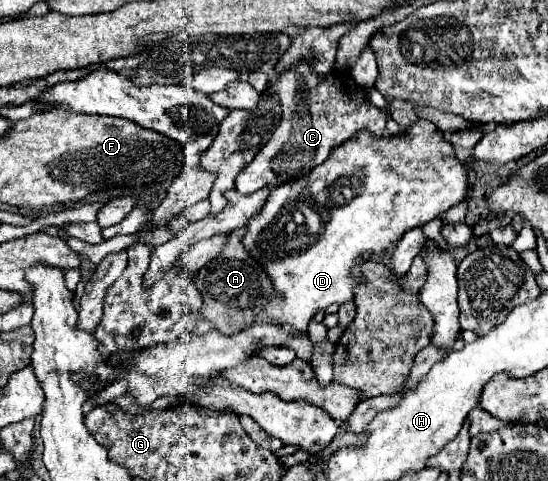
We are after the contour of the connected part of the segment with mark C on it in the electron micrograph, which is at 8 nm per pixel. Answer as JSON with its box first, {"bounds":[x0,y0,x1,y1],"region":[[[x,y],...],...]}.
{"bounds":[235,59,387,195],"region":[[[301,59],[295,67],[285,69],[269,89],[283,111],[283,117],[273,131],[267,145],[255,155],[235,179],[235,189],[241,195],[251,195],[263,187],[277,187],[295,181],[323,163],[333,147],[349,141],[357,131],[371,131],[381,137],[387,127],[387,113],[377,109],[367,93],[359,91],[359,85],[349,73],[319,75],[313,65]]]}

